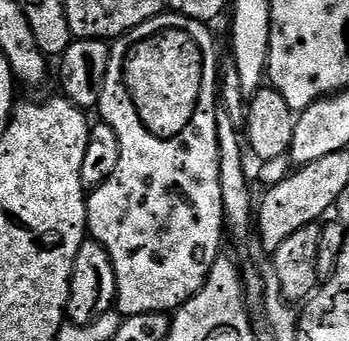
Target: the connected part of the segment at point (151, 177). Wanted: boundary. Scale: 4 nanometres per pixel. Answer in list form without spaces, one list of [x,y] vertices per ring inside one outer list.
[[[189,18],[179,23],[178,29],[190,36],[190,39],[200,46],[201,52],[204,54],[204,79],[202,80],[201,96],[197,102],[197,110],[193,114],[193,118],[187,124],[186,128],[180,135],[172,139],[160,139],[154,137],[147,130],[146,124],[140,119],[139,109],[135,107],[134,100],[128,91],[125,82],[124,69],[125,62],[128,60],[129,50],[131,47],[145,38],[157,33],[158,27],[155,21],[144,22],[138,28],[134,28],[129,34],[125,34],[123,38],[117,38],[111,43],[112,59],[108,65],[106,72],[106,84],[102,86],[102,100],[98,107],[99,121],[105,122],[110,128],[114,128],[114,134],[118,136],[120,144],[120,155],[118,156],[118,168],[114,168],[114,176],[110,176],[110,180],[106,180],[98,187],[97,190],[91,191],[87,195],[88,199],[88,229],[91,241],[102,244],[102,248],[106,248],[106,252],[110,256],[110,260],[114,264],[114,272],[116,273],[116,304],[115,309],[121,310],[124,316],[142,313],[165,313],[175,312],[180,309],[184,303],[189,302],[195,294],[204,287],[204,283],[208,280],[210,268],[215,264],[216,259],[221,257],[220,241],[226,238],[226,227],[224,224],[224,209],[222,208],[222,184],[220,183],[220,149],[218,148],[218,120],[216,119],[216,111],[218,109],[218,91],[221,89],[221,73],[222,66],[216,59],[216,42],[212,38],[204,40],[205,23]]]

